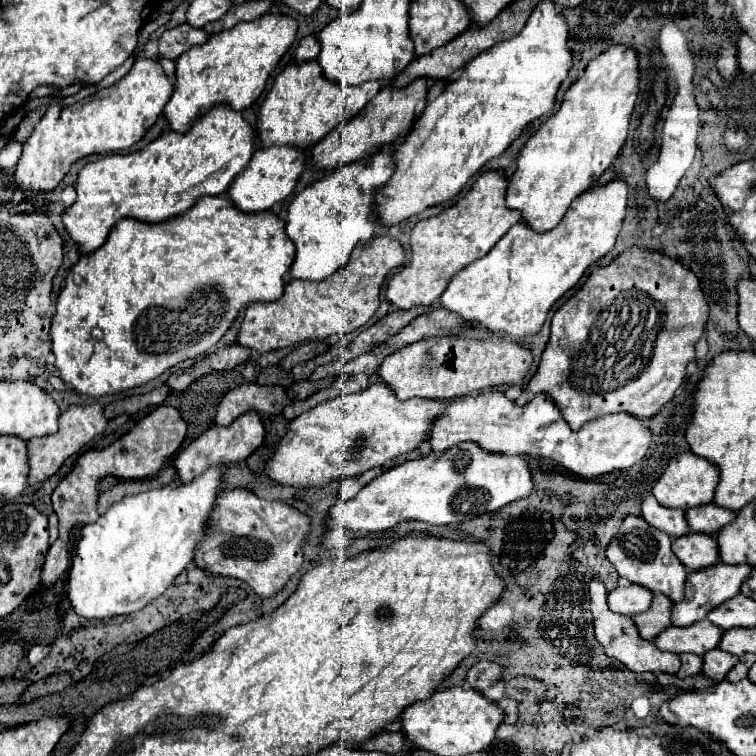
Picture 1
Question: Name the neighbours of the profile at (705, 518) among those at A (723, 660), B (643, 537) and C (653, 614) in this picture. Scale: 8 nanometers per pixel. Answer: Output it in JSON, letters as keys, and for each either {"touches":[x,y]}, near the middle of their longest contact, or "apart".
{"A":"apart","B":"apart","C":"apart"}

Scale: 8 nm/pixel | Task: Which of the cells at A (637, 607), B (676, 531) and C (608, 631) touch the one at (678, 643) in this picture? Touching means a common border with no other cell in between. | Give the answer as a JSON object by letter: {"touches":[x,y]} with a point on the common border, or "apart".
{"A":"apart","B":"apart","C":{"touches":[663,650]}}

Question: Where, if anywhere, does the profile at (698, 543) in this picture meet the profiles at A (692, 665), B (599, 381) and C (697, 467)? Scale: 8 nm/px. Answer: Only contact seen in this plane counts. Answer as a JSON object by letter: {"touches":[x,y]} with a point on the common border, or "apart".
{"A":"apart","B":"apart","C":"apart"}

